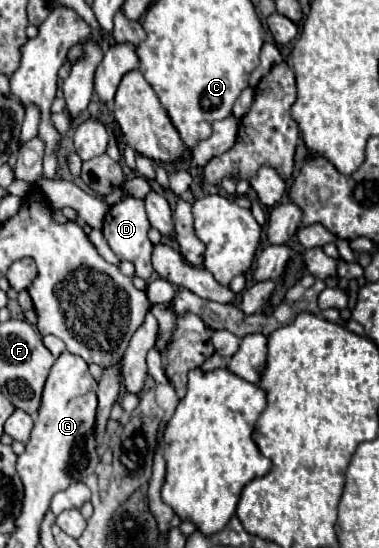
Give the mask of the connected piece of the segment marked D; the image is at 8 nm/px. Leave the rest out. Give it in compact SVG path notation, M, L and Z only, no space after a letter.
M125 196L121 202L111 206L107 216L105 216L105 222L103 222L103 234L105 234L105 240L111 246L111 250L117 254L119 260L133 262L135 276L139 276L143 280L149 280L151 274L153 274L153 266L151 266L153 244L147 238L149 228L151 228L151 224L147 220L143 200L137 200L137 198L131 198L131 196Z

